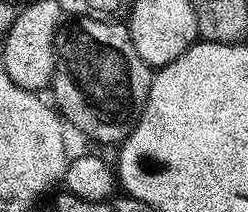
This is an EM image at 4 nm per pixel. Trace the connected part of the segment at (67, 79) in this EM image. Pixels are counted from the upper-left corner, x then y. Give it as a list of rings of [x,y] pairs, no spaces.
[[[89,17],[73,20],[71,24],[69,29],[68,26],[61,28],[56,35],[51,100],[61,118],[90,140],[113,146],[123,143],[146,107],[153,66],[147,65],[142,55],[134,51],[127,24]]]

